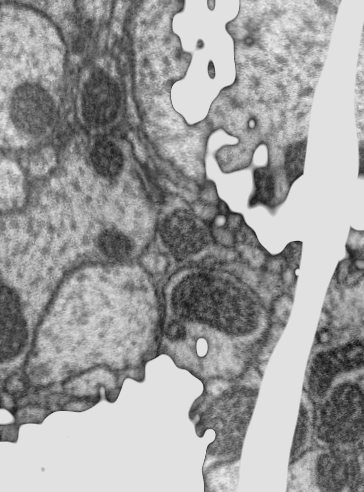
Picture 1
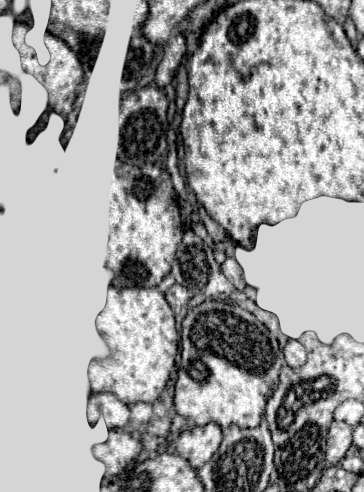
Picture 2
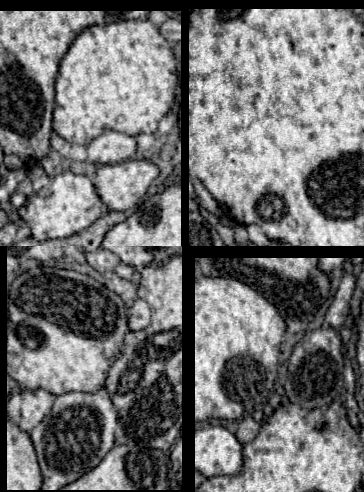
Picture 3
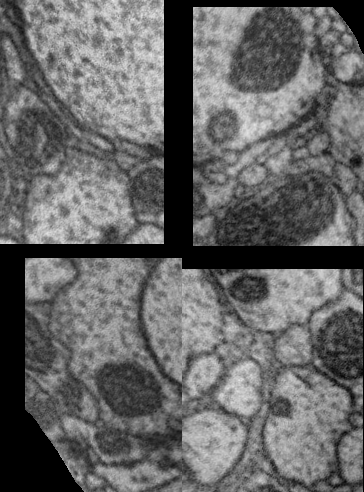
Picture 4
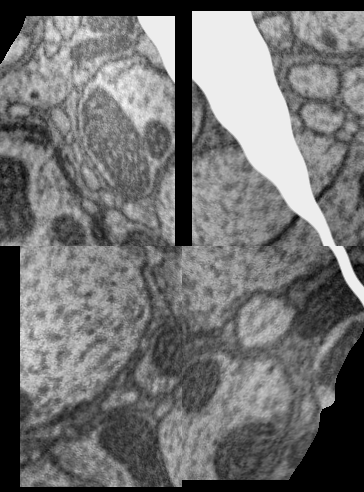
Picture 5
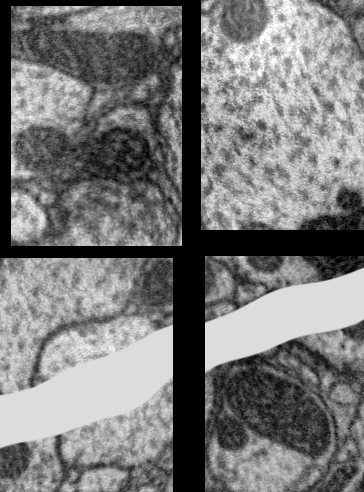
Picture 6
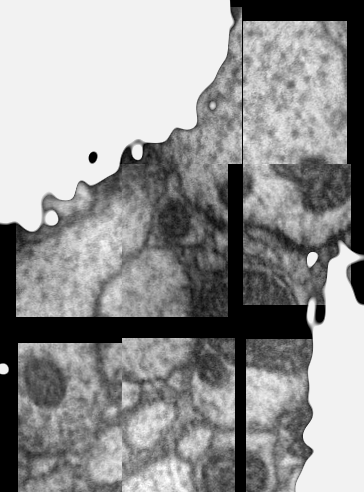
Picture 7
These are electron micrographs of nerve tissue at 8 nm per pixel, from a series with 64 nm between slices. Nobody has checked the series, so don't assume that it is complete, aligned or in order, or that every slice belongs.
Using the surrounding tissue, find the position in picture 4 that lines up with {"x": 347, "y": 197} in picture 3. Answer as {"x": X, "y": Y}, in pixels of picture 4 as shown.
{"x": 274, "y": 55}

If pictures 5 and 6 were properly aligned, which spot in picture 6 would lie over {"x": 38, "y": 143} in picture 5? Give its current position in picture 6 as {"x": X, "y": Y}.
{"x": 352, "y": 359}

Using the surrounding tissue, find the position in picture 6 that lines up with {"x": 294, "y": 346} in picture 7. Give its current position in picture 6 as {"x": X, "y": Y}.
{"x": 316, "y": 431}

